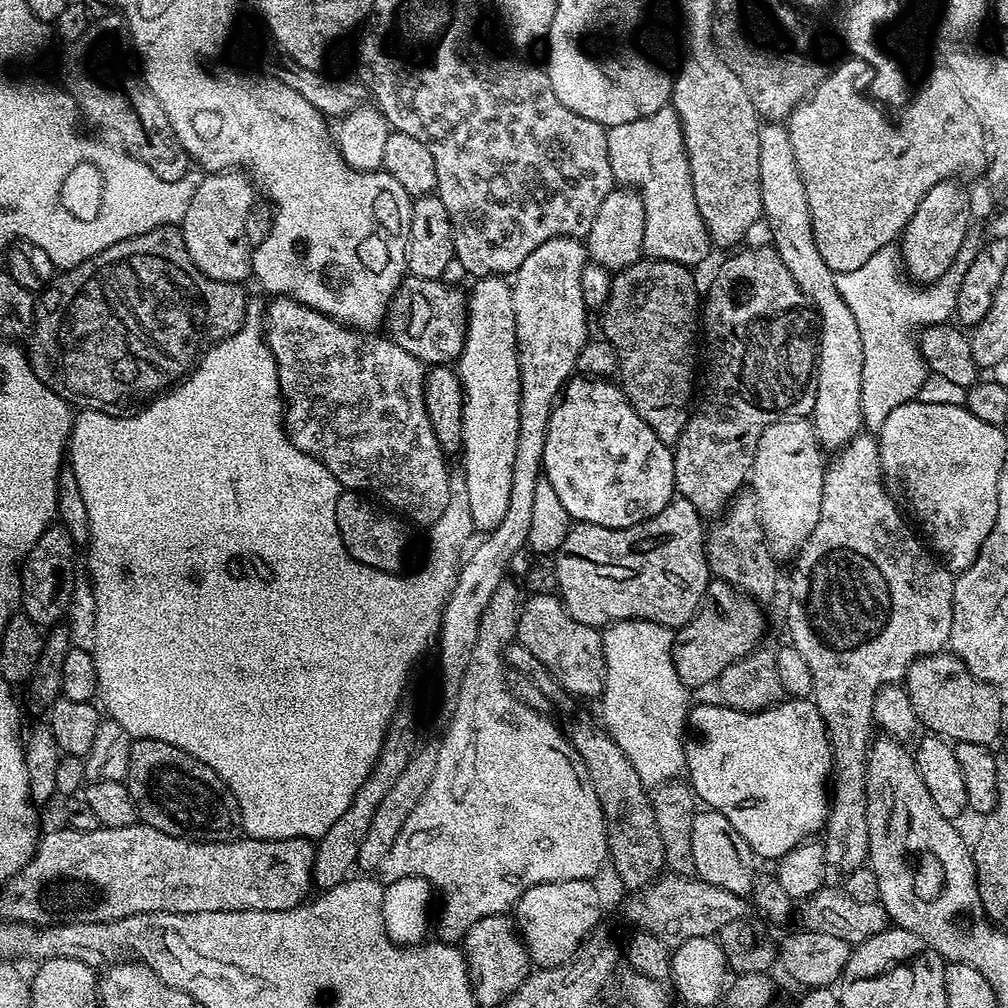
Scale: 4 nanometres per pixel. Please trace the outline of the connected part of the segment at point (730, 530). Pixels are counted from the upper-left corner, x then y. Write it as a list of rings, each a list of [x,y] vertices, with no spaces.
[[[736,508],[713,532],[711,529],[706,536],[706,555],[708,571],[717,581],[739,590],[757,602],[765,602],[775,594],[776,568],[772,565],[773,553],[766,543],[764,525],[760,523],[755,511]]]

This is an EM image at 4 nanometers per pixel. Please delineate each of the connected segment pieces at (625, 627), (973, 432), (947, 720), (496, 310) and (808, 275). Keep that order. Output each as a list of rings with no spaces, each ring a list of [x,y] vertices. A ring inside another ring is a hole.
[[[618,620],[603,629],[604,643],[604,700],[603,727],[611,732],[618,746],[626,754],[626,758],[634,766],[636,779],[644,786],[655,786],[677,779],[679,772],[686,768],[686,751],[680,739],[684,736],[684,720],[689,719],[689,689],[678,678],[676,668],[672,664],[674,632],[663,624],[655,624],[649,620]]]
[[[909,402],[898,406],[880,425],[880,463],[889,477],[900,476],[904,496],[912,503],[917,518],[924,523],[924,528],[932,539],[931,547],[939,553],[943,563],[953,573],[959,574],[976,560],[976,555],[980,553],[980,548],[986,542],[996,521],[998,478],[1000,468],[1006,463],[1003,436],[1005,433],[986,422],[978,422],[978,418],[969,414],[967,407],[920,403]]]
[[[933,654],[913,660],[906,673],[906,691],[917,721],[928,727],[929,733],[952,742],[991,745],[1000,732],[999,696],[982,680],[976,679],[955,655]]]
[[[488,274],[480,280],[472,288],[472,293],[467,293],[468,301],[468,333],[464,335],[464,348],[460,352],[458,361],[458,377],[460,387],[463,389],[463,443],[462,467],[465,470],[466,484],[469,487],[470,515],[472,516],[473,529],[479,530],[481,533],[491,533],[496,530],[500,523],[504,524],[508,520],[506,510],[510,506],[510,490],[512,489],[512,467],[514,466],[514,458],[516,457],[516,438],[518,434],[518,426],[520,425],[520,357],[516,346],[516,319],[514,318],[514,306],[512,305],[512,290],[509,281],[501,278],[496,274]]]
[[[770,124],[759,132],[759,181],[762,216],[765,221],[768,219],[772,227],[771,243],[799,286],[801,297],[805,301],[809,300],[820,315],[820,344],[818,340],[818,359],[814,369],[816,401],[812,404],[810,423],[816,430],[817,440],[825,449],[840,450],[855,438],[864,424],[860,401],[864,351],[858,322],[854,322],[854,314],[850,314],[850,306],[846,306],[838,290],[836,276],[826,266],[826,262],[822,262],[822,254],[818,254],[806,186],[797,168],[788,131],[781,125]]]

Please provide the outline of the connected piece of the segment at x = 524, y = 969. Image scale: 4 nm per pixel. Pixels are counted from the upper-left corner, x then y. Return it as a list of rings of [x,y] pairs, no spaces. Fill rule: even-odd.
[[[504,914],[487,916],[474,922],[474,926],[470,926],[462,937],[462,953],[468,971],[468,982],[477,1005],[503,1005],[518,990],[530,968],[524,941],[520,939],[513,921]]]

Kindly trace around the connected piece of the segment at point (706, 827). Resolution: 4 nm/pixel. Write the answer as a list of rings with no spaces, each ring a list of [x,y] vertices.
[[[703,810],[691,817],[688,830],[690,832],[690,854],[696,867],[695,875],[722,890],[730,890],[730,894],[747,897],[752,891],[754,853],[747,842],[730,826],[730,822],[721,812]]]

